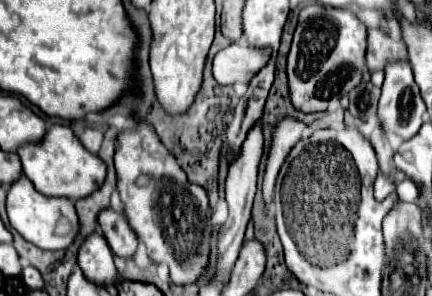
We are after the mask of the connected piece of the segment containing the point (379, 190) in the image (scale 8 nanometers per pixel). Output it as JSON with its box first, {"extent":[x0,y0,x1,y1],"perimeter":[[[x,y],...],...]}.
{"extent":[375,172,395,200],"perimeter":[[[379,172],[377,174],[377,180],[375,180],[375,198],[377,200],[383,200],[393,190],[395,190],[395,182],[385,172]]]}

